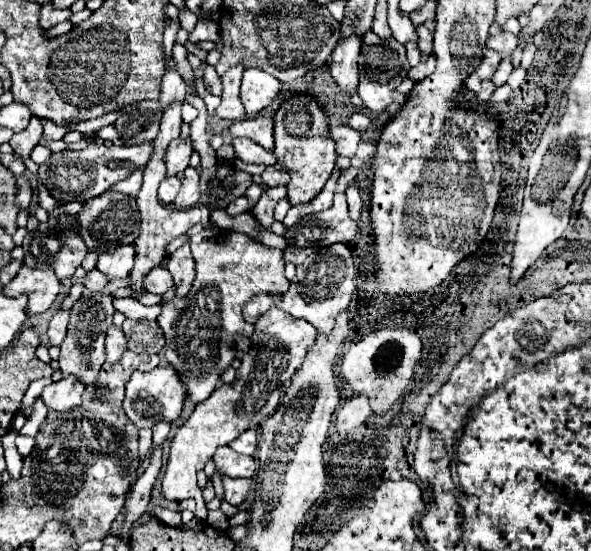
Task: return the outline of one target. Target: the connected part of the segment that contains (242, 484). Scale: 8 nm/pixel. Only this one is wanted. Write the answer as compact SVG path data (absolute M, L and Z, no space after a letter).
M223 476L222 484L224 484L224 500L228 500L234 506L240 506L248 496L252 478L236 478L234 480L234 478Z

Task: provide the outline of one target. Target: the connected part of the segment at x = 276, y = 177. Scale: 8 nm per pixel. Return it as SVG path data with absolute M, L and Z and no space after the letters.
M268 166L262 174L262 180L268 186L286 186L290 182L290 176L280 166Z

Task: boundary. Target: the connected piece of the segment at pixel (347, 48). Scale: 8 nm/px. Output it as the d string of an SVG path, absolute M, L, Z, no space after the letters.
M348 36L332 52L330 72L342 88L344 96L352 96L358 86L358 56L364 36Z

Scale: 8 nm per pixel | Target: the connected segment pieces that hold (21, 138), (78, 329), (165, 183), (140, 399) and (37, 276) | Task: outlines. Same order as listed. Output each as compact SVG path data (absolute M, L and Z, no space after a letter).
M32 116L30 124L22 132L18 132L10 138L10 146L22 158L30 158L30 152L40 142L40 136L42 136L42 122L38 120L38 116Z
M94 292L88 300L80 298L72 310L70 310L70 322L68 322L68 334L60 346L60 370L64 376L74 374L78 376L84 384L92 384L98 376L100 366L104 364L104 336L106 330L112 326L112 316L114 316L114 306L112 306L112 296Z
M168 176L162 180L160 188L158 188L158 198L164 202L164 204L172 204L176 194L180 190L180 180L176 176Z
M158 366L150 372L134 372L130 382L126 384L126 396L124 396L124 410L126 416L134 422L136 428L154 428L160 420L174 422L180 412L186 398L186 388L180 382L178 372L172 366Z
M22 266L16 278L4 286L4 296L20 296L28 294L28 314L46 312L58 298L62 284L58 276L54 276L52 268L28 268Z

